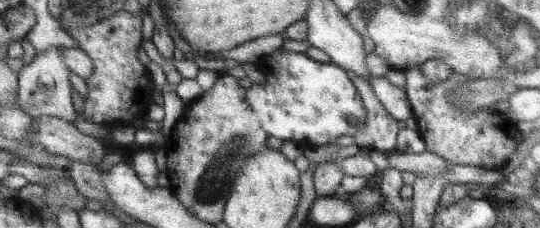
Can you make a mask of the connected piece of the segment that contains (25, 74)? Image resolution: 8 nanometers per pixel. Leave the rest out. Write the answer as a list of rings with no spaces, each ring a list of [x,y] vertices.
[[[48,47],[44,54],[36,54],[32,62],[16,73],[16,102],[26,115],[36,118],[47,115],[72,124],[77,117],[70,98],[69,69],[61,61],[58,47]]]

